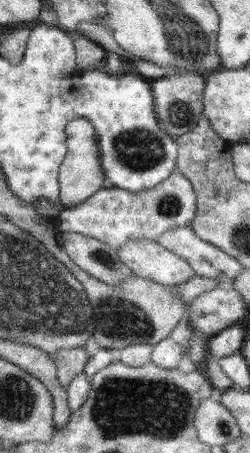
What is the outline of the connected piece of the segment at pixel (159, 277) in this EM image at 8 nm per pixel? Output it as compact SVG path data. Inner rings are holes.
M127 239L118 255L136 276L163 286L182 284L196 274L185 258L167 250L158 240Z

